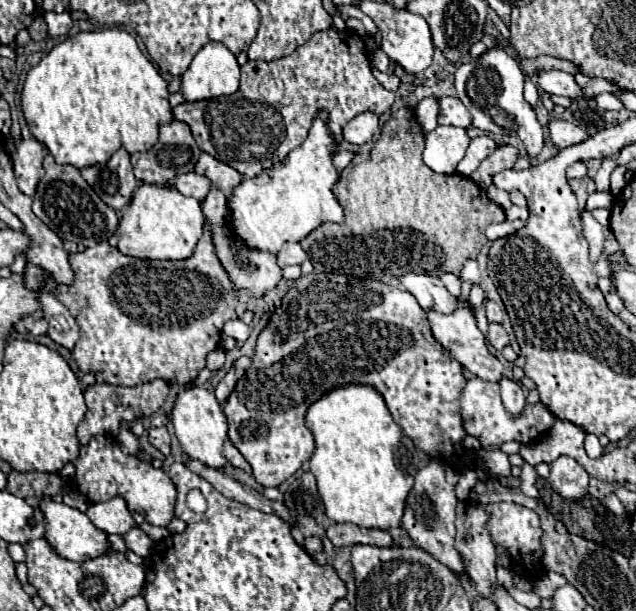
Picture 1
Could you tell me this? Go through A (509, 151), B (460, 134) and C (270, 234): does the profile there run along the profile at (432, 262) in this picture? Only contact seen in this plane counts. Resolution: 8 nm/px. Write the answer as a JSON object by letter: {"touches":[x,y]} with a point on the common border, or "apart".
{"A":{"touches":[476,184]},"B":{"touches":[429,166]},"C":{"touches":[326,221]}}

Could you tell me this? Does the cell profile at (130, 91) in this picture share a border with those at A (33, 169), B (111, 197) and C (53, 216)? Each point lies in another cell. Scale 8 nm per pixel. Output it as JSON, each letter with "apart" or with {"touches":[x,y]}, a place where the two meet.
{"A":{"touches":[40,142]},"B":{"touches":[108,159]},"C":{"touches":[61,164]}}

